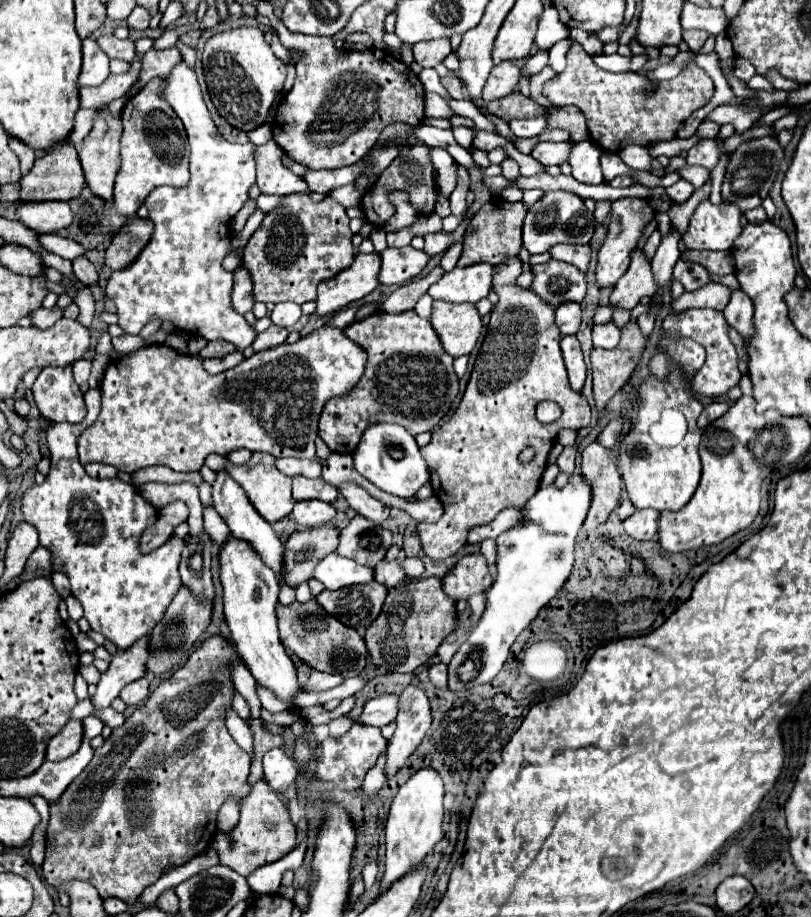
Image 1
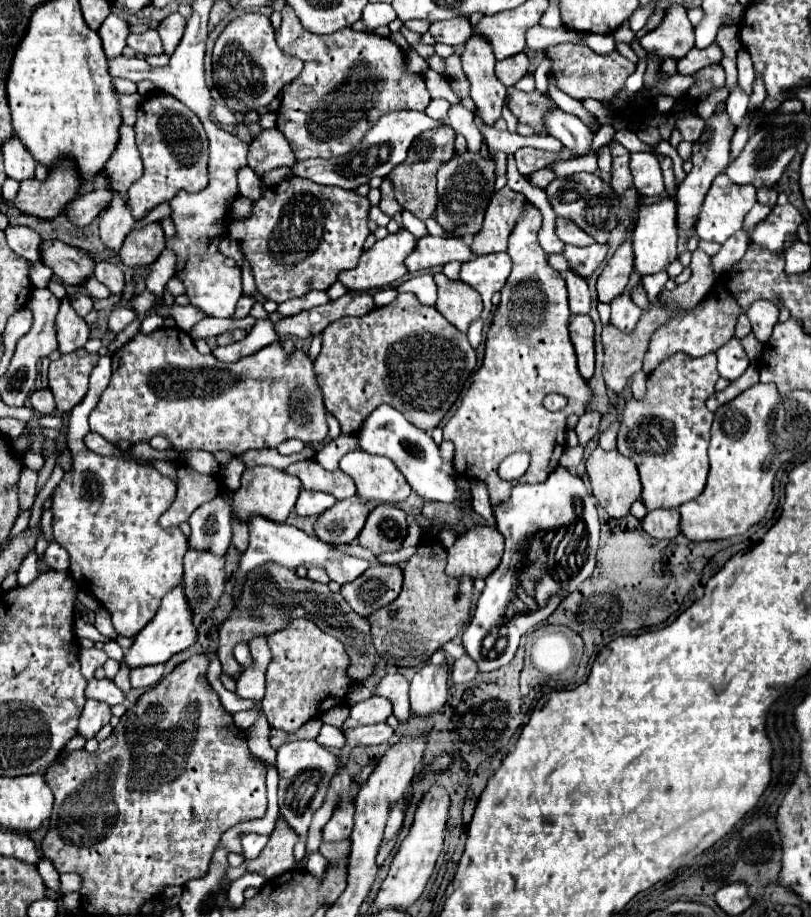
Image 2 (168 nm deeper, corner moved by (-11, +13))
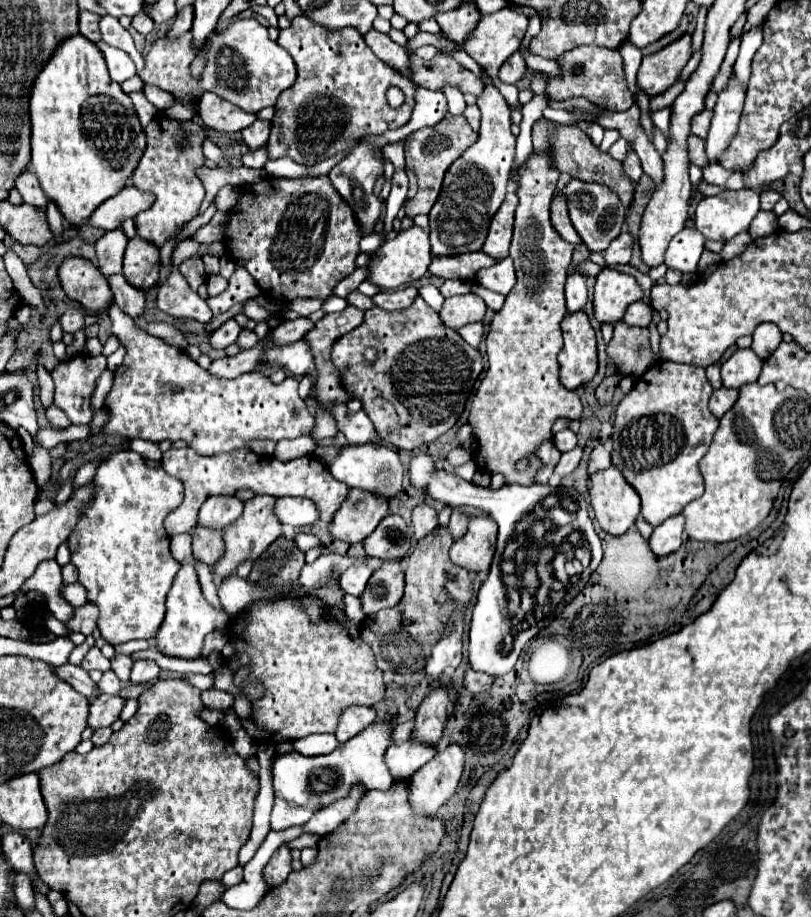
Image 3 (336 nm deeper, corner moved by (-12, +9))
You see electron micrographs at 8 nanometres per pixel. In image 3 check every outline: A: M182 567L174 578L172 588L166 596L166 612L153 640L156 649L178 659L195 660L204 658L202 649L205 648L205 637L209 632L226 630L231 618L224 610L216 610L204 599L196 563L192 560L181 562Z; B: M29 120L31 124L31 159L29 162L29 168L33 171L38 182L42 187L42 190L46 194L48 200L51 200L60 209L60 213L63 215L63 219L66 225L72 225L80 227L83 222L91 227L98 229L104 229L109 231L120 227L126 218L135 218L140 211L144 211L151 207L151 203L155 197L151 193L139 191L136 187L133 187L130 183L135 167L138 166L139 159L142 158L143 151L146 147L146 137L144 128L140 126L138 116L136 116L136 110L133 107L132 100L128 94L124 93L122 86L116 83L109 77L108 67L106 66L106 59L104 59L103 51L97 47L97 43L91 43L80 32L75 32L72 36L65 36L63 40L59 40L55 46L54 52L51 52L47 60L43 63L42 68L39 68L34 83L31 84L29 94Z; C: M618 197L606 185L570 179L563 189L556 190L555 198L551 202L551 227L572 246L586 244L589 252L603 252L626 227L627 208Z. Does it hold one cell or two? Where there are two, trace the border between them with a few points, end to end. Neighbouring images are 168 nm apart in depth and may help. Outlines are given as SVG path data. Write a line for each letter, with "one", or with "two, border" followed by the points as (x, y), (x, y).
A: one
B: two, border (129, 183), (117, 193), (106, 198), (89, 215), (86, 222)
C: two, border (555, 196), (560, 195), (566, 203), (566, 213), (569, 216), (573, 229), (583, 243)

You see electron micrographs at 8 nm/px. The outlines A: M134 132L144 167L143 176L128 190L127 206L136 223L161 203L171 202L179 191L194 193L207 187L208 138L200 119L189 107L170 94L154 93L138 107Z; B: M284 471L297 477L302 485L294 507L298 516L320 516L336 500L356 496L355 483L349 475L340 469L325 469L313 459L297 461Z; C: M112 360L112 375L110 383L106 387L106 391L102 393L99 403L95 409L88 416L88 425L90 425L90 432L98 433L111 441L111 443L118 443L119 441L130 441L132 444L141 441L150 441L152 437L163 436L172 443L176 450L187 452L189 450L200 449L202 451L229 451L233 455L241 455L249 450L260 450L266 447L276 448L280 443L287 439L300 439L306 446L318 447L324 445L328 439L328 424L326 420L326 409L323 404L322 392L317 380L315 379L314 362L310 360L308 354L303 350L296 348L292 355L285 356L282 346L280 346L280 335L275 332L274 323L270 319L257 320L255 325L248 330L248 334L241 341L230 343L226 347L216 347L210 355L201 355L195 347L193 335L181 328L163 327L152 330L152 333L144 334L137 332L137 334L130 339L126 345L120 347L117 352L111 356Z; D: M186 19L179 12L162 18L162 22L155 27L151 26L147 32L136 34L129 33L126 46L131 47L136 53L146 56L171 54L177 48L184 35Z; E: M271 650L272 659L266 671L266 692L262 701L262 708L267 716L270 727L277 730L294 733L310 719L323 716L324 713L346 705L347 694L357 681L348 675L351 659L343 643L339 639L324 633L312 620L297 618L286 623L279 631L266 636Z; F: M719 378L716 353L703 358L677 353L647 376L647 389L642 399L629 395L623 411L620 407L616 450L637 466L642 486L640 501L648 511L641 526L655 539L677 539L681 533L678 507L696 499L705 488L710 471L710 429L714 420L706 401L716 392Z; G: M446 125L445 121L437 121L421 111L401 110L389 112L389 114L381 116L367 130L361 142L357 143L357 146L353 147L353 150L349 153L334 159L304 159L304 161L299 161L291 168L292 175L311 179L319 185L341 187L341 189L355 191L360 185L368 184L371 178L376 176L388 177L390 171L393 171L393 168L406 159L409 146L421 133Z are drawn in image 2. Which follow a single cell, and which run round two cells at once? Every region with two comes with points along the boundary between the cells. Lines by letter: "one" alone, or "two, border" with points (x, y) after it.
A: one
B: two, border (302, 489), (328, 492), (336, 499)
C: two, border (279, 342), (272, 342), (252, 354), (228, 363), (217, 359), (212, 353)
D: two, border (155, 27), (154, 29), (158, 33), (165, 53)
E: one
F: two, border (677, 509), (656, 508), (648, 512)
G: one

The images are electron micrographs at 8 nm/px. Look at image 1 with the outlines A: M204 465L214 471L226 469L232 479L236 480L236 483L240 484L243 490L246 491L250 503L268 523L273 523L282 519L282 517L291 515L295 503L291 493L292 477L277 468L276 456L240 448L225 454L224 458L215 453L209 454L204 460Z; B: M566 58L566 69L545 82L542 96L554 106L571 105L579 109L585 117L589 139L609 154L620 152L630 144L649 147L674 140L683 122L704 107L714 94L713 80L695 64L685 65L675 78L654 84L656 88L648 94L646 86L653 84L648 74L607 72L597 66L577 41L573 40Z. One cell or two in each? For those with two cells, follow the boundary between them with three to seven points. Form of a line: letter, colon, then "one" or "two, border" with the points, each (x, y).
A: two, border (253, 451), (249, 458), (241, 464), (231, 464), (223, 458)
B: one

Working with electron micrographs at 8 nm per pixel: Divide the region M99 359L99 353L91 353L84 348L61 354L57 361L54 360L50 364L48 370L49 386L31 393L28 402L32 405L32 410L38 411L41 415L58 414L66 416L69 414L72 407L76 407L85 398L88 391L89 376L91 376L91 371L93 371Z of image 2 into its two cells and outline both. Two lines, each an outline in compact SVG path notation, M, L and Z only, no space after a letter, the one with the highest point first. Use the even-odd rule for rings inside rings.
M84 348L61 354L49 367L48 389L53 393L56 412L66 416L88 391L89 376L99 362L99 353Z
M48 387L32 392L28 402L32 405L32 410L41 415L57 414L54 396Z

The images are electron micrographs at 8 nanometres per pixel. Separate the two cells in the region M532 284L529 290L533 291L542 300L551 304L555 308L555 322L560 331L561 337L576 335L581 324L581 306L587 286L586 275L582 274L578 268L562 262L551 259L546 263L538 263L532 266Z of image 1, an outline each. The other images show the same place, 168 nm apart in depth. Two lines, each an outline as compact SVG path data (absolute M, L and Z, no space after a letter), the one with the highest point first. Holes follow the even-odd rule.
M551 259L532 266L531 271L534 279L529 290L547 304L558 308L559 304L582 302L587 291L587 279L575 266Z
M580 303L559 304L558 308L555 308L555 322L561 337L576 335L581 324Z

